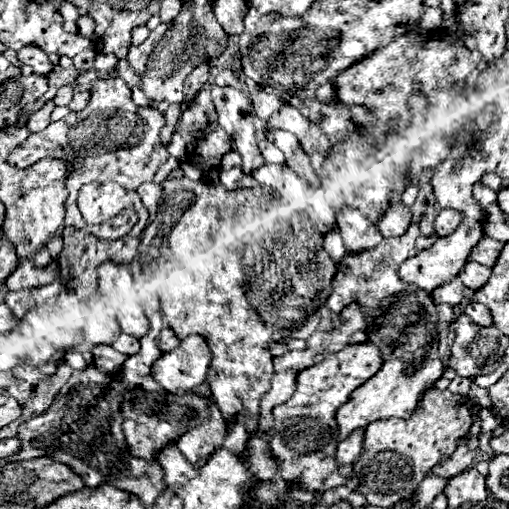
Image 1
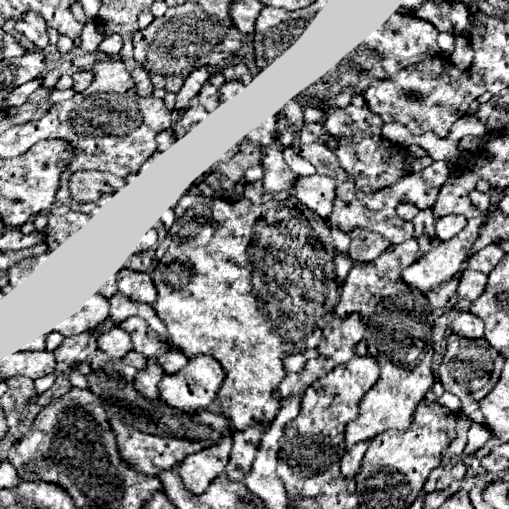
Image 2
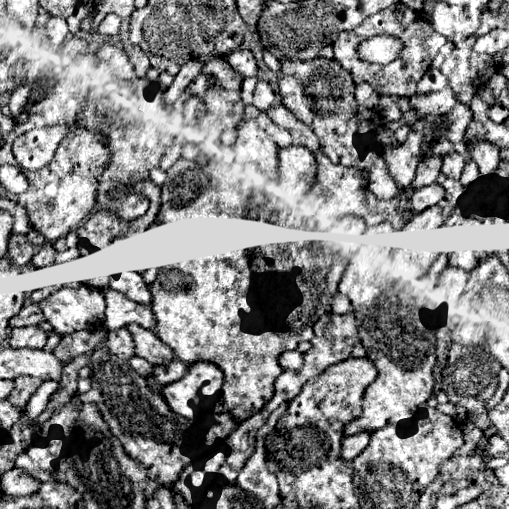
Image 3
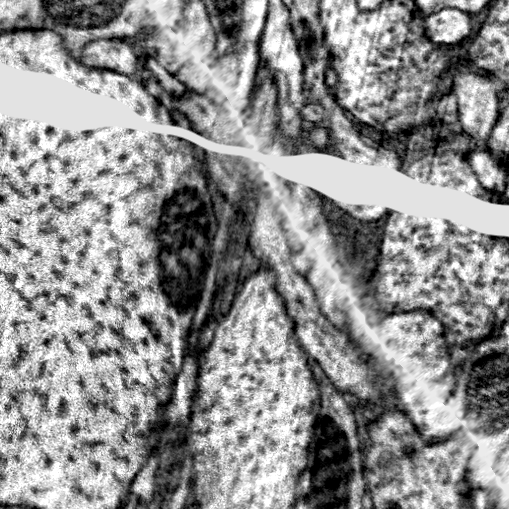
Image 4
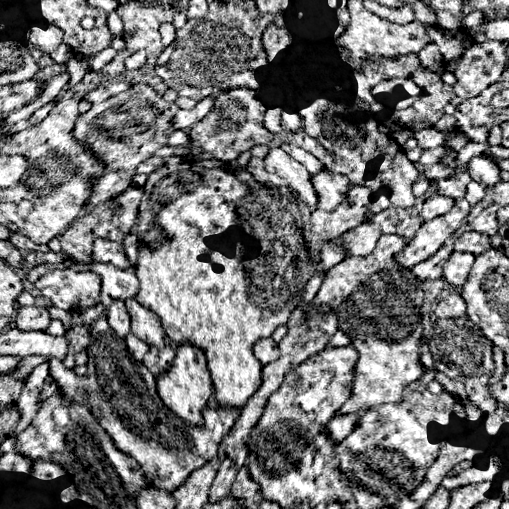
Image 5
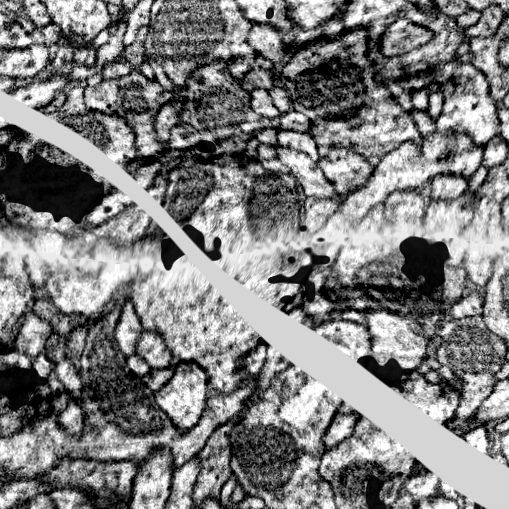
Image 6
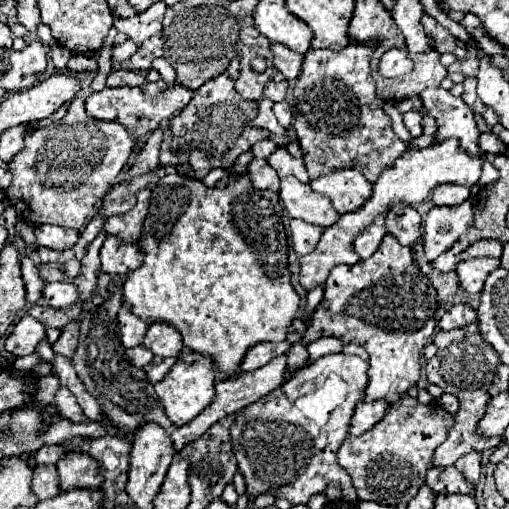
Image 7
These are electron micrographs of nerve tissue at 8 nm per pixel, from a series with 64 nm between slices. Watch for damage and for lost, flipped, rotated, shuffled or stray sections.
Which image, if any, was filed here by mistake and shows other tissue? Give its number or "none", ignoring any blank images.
4

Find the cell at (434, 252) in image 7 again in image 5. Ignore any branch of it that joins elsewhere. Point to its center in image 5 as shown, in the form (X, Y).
(432, 233)

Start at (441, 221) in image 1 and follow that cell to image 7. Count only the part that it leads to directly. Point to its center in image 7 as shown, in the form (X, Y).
(444, 195)

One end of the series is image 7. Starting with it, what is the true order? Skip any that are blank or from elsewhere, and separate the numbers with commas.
7, 6, 5, 3, 2, 1

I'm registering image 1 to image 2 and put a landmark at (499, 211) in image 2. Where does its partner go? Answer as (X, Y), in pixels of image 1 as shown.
(501, 202)

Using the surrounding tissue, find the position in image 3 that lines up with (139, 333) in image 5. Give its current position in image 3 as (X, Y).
(148, 356)

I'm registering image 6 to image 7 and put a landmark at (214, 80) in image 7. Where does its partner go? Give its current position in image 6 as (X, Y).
(201, 69)

